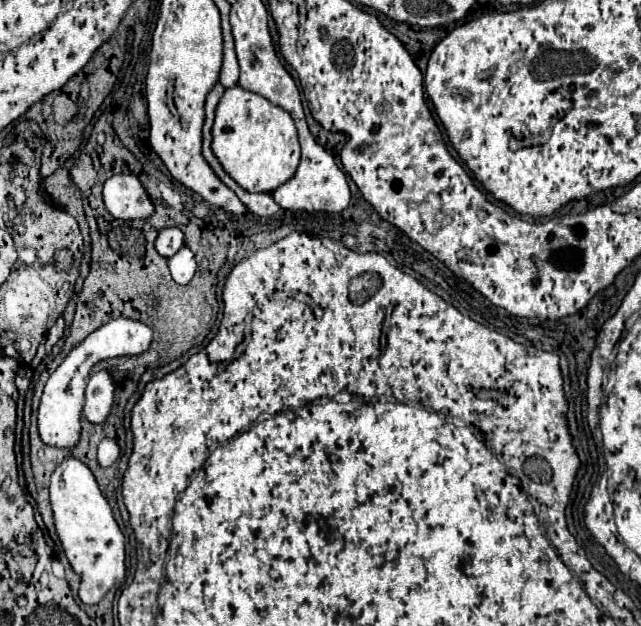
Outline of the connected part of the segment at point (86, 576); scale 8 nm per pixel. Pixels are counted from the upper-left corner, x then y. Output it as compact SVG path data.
M79 459L65 461L55 469L49 485L55 529L73 571L81 577L79 599L85 605L95 605L111 587L115 587L125 577L125 539L89 467Z

